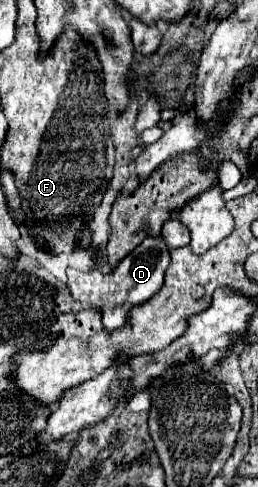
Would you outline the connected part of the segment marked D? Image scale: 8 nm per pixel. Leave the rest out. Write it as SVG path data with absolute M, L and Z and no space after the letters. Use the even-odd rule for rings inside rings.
M146 237L146 241L142 241L142 245L138 245L132 253L128 253L108 275L100 271L82 273L82 271L68 268L66 271L67 286L72 299L100 311L104 329L108 333L114 333L128 323L128 315L134 305L140 305L148 301L154 293L158 293L158 289L164 283L164 271L168 269L168 265L170 265L170 253L162 237L158 239Z

